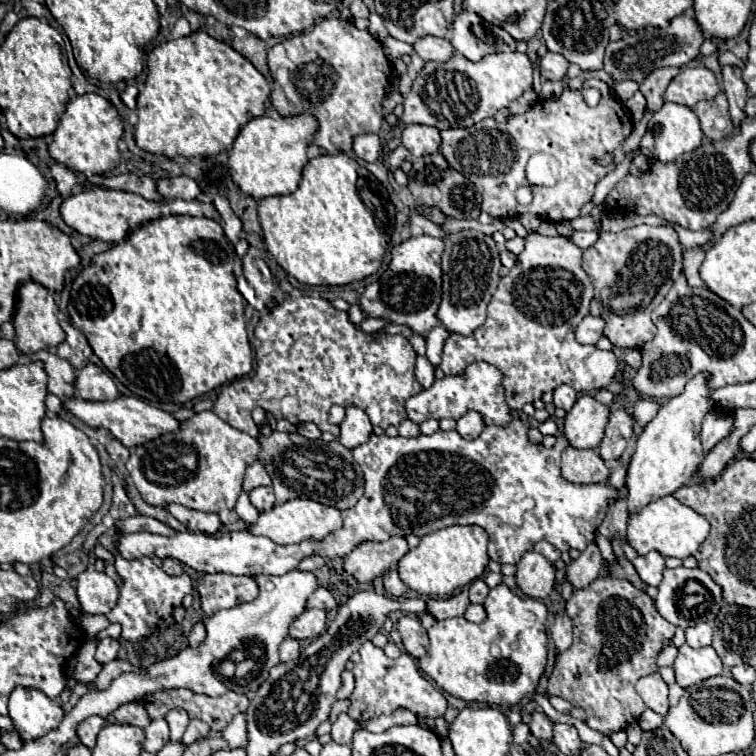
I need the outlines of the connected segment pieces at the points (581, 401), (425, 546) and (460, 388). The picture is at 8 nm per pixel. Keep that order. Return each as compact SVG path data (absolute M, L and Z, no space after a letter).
M580 394L564 418L564 436L568 438L570 446L596 448L604 438L608 416L608 406L600 404L590 394Z
M448 526L442 530L436 530L432 534L426 534L420 538L420 544L412 548L408 554L404 554L398 562L398 572L402 582L416 590L418 594L436 598L436 596L448 596L454 590L472 584L478 580L478 576L484 574L488 568L488 534L480 526Z
M476 362L472 366L468 366L468 370L464 372L464 376L446 376L442 380L436 380L430 388L422 390L420 394L408 398L406 402L406 412L408 418L416 424L422 424L428 418L454 418L458 420L460 416L464 416L470 408L474 408L476 412L482 414L486 424L498 424L498 426L506 426L512 420L512 412L504 400L504 388L500 384L500 372L486 364L486 362Z

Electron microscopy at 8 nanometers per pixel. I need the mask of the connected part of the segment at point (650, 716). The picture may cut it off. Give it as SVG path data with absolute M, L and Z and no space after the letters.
M646 710L640 718L638 718L638 724L642 730L656 730L664 724L664 718L652 710Z

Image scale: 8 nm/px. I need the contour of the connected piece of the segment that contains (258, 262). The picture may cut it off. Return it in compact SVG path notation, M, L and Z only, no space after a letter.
M248 248L246 256L242 258L242 268L245 278L237 280L238 291L256 310L267 308L274 298L274 276L260 258L258 248Z

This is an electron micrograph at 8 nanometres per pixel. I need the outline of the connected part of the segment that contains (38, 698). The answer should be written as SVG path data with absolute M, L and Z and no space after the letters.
M18 686L10 694L10 718L22 740L36 740L60 724L64 710L42 690Z

